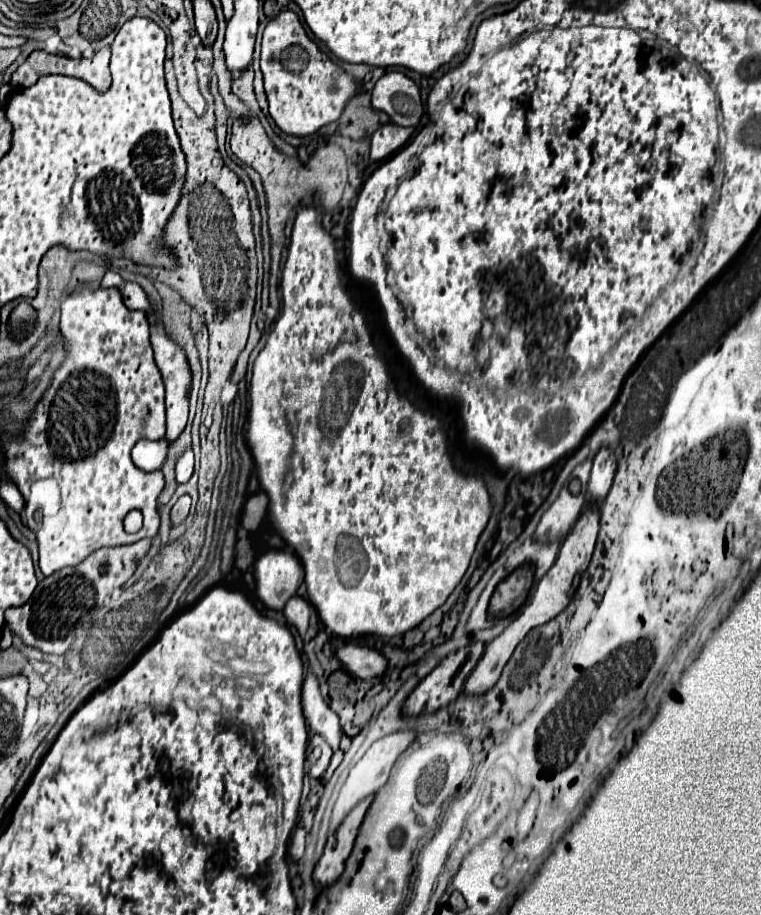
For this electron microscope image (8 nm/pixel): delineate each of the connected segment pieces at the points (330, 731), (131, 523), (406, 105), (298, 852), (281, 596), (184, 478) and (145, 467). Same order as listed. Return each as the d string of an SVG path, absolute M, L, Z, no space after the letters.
M307 671L307 677L303 681L303 691L301 691L301 703L303 703L303 713L307 719L307 725L313 733L319 733L327 739L327 743L337 751L339 741L341 741L341 725L339 717L331 711L331 707L325 703L319 691L319 683L313 671Z
M134 510L128 514L128 521L124 519L124 529L127 533L135 533L139 530L139 521L142 520L142 515L139 510Z
M389 71L375 83L371 103L403 127L415 127L423 115L419 87L401 71Z
M297 827L295 833L291 835L291 841L289 841L289 857L293 861L299 861L303 857L303 849L305 849L305 835L307 831L303 827Z
M269 549L263 555L259 555L259 559L255 561L255 585L257 585L257 597L271 609L283 609L287 599L293 597L299 589L299 585L303 583L303 565L297 559L297 555L283 551L283 549Z
M187 451L179 461L177 461L177 481L187 483L193 475L193 451Z
M167 437L157 439L157 441L149 441L149 439L141 439L137 441L137 445L131 451L133 463L141 469L141 471L157 471L163 467L167 453L171 449L171 443Z

